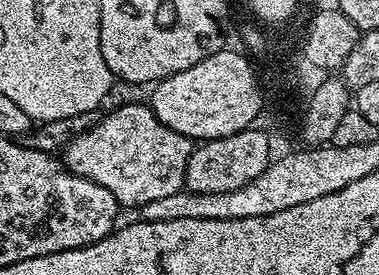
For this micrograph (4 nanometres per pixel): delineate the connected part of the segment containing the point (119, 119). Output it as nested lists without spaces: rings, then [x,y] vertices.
[[[125,103],[113,112],[102,114],[101,120],[89,131],[76,135],[63,148],[65,169],[79,177],[87,177],[95,181],[95,185],[103,185],[115,197],[122,208],[140,209],[147,201],[159,201],[159,197],[171,197],[171,193],[182,190],[185,185],[187,161],[191,161],[194,140],[186,135],[175,133],[175,129],[167,129],[163,121],[155,117],[152,106],[141,103]]]

